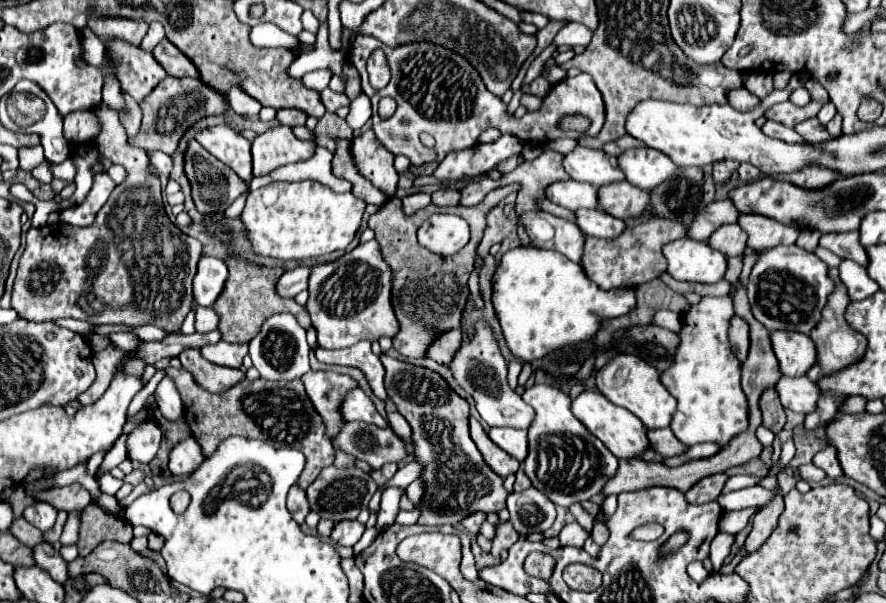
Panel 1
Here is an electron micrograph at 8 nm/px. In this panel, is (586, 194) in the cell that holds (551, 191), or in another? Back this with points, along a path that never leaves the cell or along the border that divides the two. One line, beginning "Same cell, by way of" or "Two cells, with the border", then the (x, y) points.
Same cell, by way of (568, 194)

